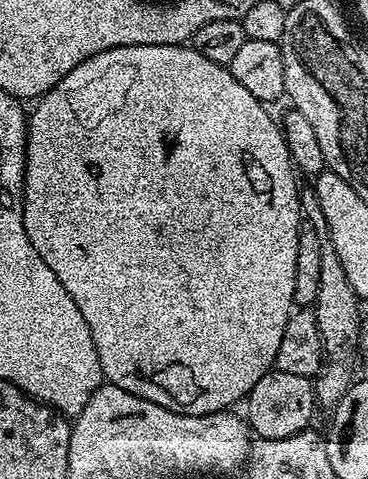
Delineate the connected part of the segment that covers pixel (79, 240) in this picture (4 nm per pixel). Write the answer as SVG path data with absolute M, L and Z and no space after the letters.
M174 43L174 44L173 44L173 45L167 45L167 46L166 46L166 47L165 47L165 48L164 48L164 47L162 47L162 46L161 46L161 45L129 45L129 46L128 46L128 47L114 47L114 48L113 48L113 49L109 49L109 50L108 50L108 51L102 51L102 52L101 52L101 53L97 53L97 54L96 54L96 55L94 55L94 56L93 56L93 57L89 57L89 58L88 58L88 59L87 59L87 60L85 60L85 61L84 61L84 63L82 63L82 64L81 64L81 65L77 65L77 69L73 69L73 70L72 70L72 71L70 71L70 73L69 73L69 74L67 74L67 75L66 75L66 77L65 77L65 78L64 78L64 79L63 79L63 80L62 80L62 81L61 81L61 82L59 82L59 84L58 84L58 85L56 85L56 86L55 86L55 88L54 88L54 89L52 89L52 90L51 90L51 91L48 91L48 92L47 92L47 94L46 94L46 95L44 95L44 96L42 96L42 98L40 98L40 99L39 99L39 100L38 100L38 102L36 102L36 103L35 103L35 104L34 104L34 107L35 107L35 112L33 112L33 113L32 113L32 112L30 112L30 115L29 115L29 118L28 118L28 120L27 120L27 164L26 164L26 165L25 165L25 173L24 173L24 174L23 174L23 220L24 220L24 221L25 221L25 233L26 233L26 234L27 234L27 236L28 236L28 237L29 237L29 241L33 241L33 249L37 249L37 253L41 253L41 261L45 261L45 265L49 265L49 269L50 269L50 270L51 270L51 271L52 271L52 273L54 273L54 275L55 275L55 276L56 276L56 277L57 277L57 281L61 281L61 285L62 285L62 286L63 286L63 288L64 288L64 289L65 289L65 293L69 293L69 297L70 297L70 298L71 298L71 299L72 299L72 301L73 301L73 302L75 302L75 304L76 304L76 305L77 305L77 309L78 309L78 310L79 310L79 312L80 312L80 313L81 313L81 317L85 317L85 325L89 325L89 333L93 333L93 345L97 345L97 357L98 357L98 358L99 358L99 360L100 360L100 361L101 361L101 369L102 369L102 370L103 370L103 378L104 378L104 380L106 380L106 382L108 382L108 383L112 383L112 384L113 384L113 385L117 385L117 386L118 386L118 387L120 387L120 388L121 388L121 389L125 389L125 390L126 390L126 391L128 391L128 392L129 392L129 393L133 393L133 394L134 394L134 395L136 395L136 396L137 396L137 397L145 397L145 401L153 401L153 405L161 405L161 406L162 406L162 407L164 407L164 408L165 408L165 409L169 409L169 410L170 410L170 411L175 411L175 412L177 412L177 413L178 413L178 414L179 414L179 415L208 415L208 414L209 414L209 413L217 413L217 412L218 412L218 411L226 411L226 410L228 410L228 409L231 409L231 408L234 408L234 407L235 407L235 406L236 406L236 405L235 405L235 404L234 404L234 403L239 403L239 404L242 404L242 403L243 403L243 402L244 402L244 400L246 400L246 398L247 398L247 395L248 395L248 394L249 394L249 393L250 393L250 391L251 391L251 390L252 390L252 389L253 389L253 385L257 385L257 381L261 381L261 377L265 377L265 373L266 373L266 372L267 372L267 371L270 371L270 370L272 370L272 368L274 368L274 366L275 366L275 358L276 358L276 357L277 357L277 349L281 349L281 337L285 337L285 325L286 325L286 324L287 324L287 322L288 322L288 321L289 321L289 317L290 317L290 316L291 316L291 315L292 315L292 313L293 313L293 304L294 304L294 303L295 303L295 298L294 298L294 297L293 297L293 273L297 273L297 237L298 237L298 236L299 236L299 225L300 225L300 222L301 222L301 208L300 208L300 206L299 206L299 193L300 193L300 188L299 188L299 187L298 187L298 186L296 186L296 187L295 187L295 175L296 175L296 176L297 176L297 171L296 171L296 168L295 168L295 167L294 167L294 166L293 166L293 164L292 164L292 161L291 161L291 154L290 154L290 153L289 153L289 149L288 149L288 148L287 148L287 140L286 140L286 138L285 138L285 135L284 135L284 132L283 132L283 131L282 131L282 130L281 130L281 127L280 127L280 124L279 124L279 123L278 123L278 122L276 122L276 123L277 123L277 124L275 124L275 123L274 123L274 121L273 121L273 120L271 120L271 115L270 115L270 113L269 113L269 112L267 112L267 111L270 111L270 110L268 110L268 108L267 108L267 107L266 107L266 106L264 106L264 104L261 104L261 103L259 103L259 102L258 102L258 101L257 101L257 97L253 97L253 93L249 93L249 89L245 89L245 85L241 85L241 81L237 81L237 80L236 80L236 79L234 79L234 78L233 78L233 76L231 76L231 72L230 72L230 70L228 70L228 68L227 68L227 67L226 67L226 66L223 66L223 65L212 65L212 64L211 64L211 63L210 63L210 61L209 61L209 57L203 57L203 58L202 58L202 57L201 57L201 53L197 53L197 52L196 52L196 51L194 51L194 50L193 50L193 49L181 49L181 47L180 47L180 44L178 44L178 43Z

